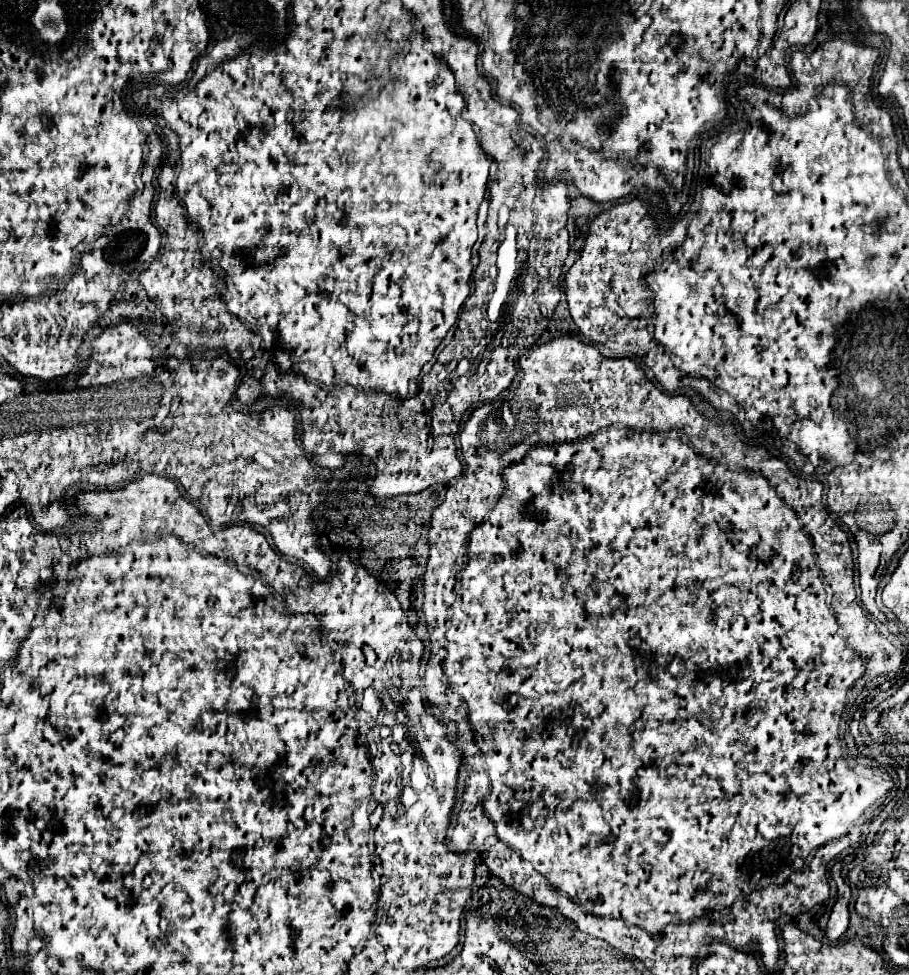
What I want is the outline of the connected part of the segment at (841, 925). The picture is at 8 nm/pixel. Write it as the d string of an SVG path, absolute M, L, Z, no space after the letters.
M841 895L837 899L837 903L833 907L833 913L829 917L829 923L827 923L829 941L841 939L841 935L847 931L847 927L849 927L849 899Z

